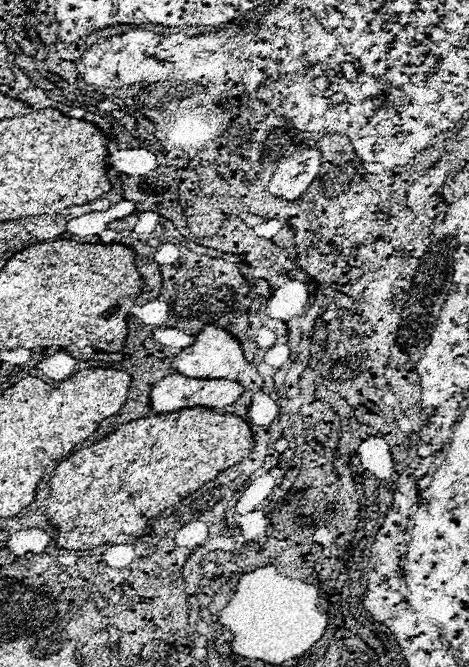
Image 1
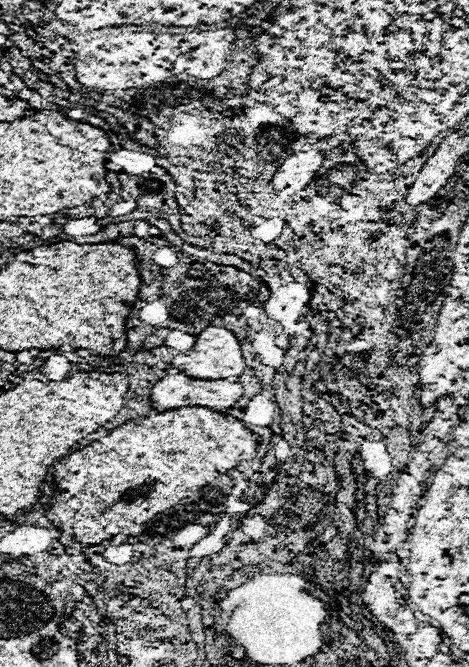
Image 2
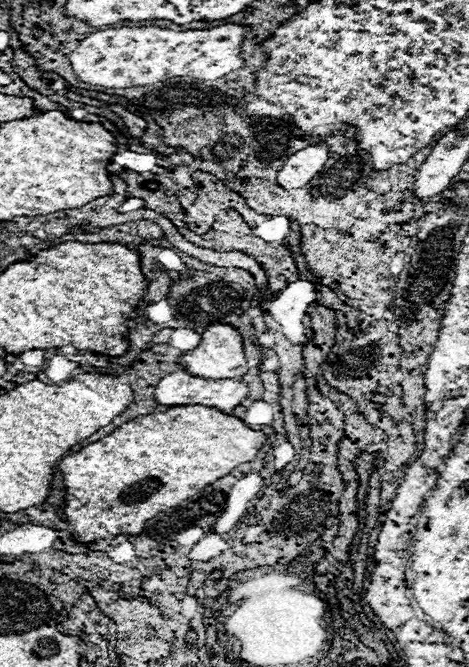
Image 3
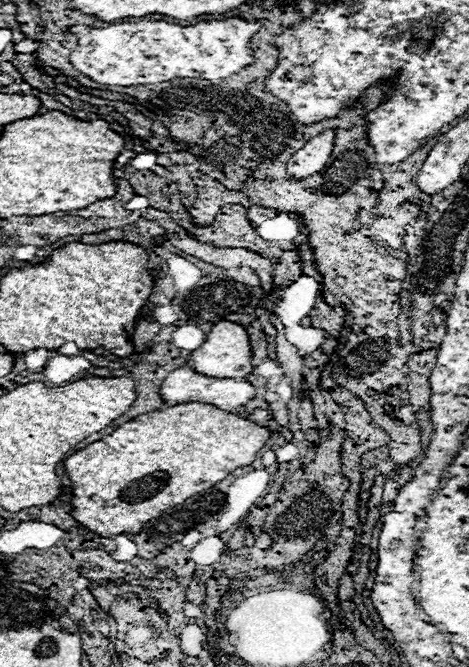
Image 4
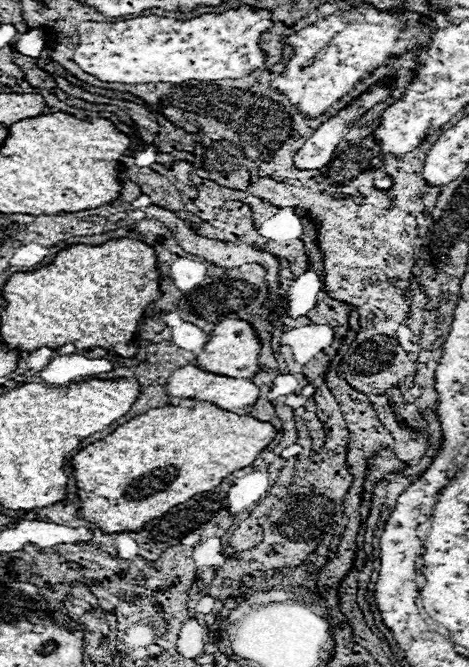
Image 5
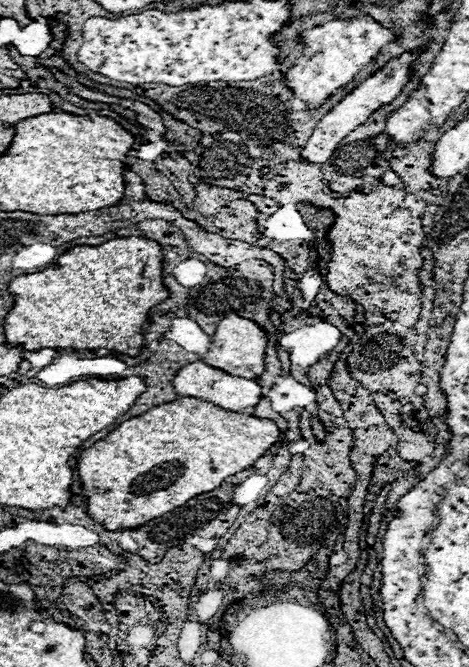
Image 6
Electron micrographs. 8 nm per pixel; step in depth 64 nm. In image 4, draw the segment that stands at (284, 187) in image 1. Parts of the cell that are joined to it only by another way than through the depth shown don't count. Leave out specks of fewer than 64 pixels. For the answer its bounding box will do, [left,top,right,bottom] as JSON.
[288,128,336,180]

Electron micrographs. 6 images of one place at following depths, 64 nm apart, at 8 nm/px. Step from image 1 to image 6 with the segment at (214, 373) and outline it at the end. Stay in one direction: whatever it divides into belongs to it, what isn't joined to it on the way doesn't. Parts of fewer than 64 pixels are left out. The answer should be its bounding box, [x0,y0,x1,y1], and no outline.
[202,314,268,378]

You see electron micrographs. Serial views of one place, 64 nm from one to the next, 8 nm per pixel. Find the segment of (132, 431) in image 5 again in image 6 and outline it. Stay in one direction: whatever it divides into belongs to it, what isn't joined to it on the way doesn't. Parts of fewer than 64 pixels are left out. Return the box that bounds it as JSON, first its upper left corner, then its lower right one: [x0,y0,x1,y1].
[78,396,280,530]

